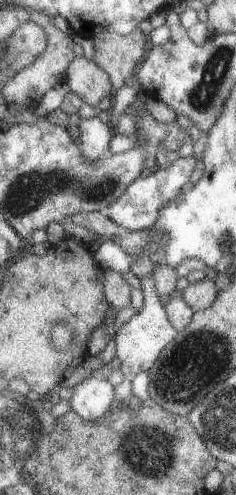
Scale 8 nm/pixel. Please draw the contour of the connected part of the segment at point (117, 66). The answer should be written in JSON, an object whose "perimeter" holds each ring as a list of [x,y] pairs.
{"perimeter":[[[138,28],[124,36],[96,31],[93,41],[94,56],[91,59],[104,71],[113,91],[131,84],[138,61],[145,57],[146,35]]]}

